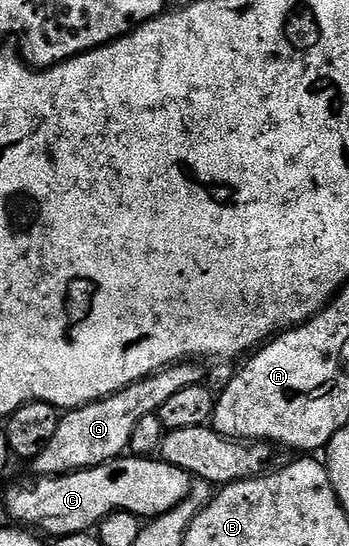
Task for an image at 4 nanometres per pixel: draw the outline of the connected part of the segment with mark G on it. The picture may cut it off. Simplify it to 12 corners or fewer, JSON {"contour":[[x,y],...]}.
{"contour":[[172,364],[66,411],[31,468],[41,478],[126,455],[143,418],[206,379]]}

